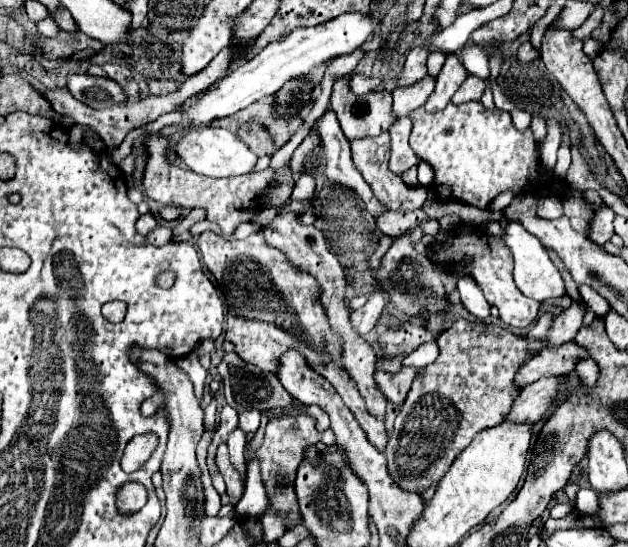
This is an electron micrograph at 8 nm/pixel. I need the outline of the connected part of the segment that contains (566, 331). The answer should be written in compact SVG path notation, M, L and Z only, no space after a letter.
M572 301L572 305L568 309L564 309L554 319L554 327L550 331L548 343L550 345L562 345L566 341L572 341L576 337L578 329L582 327L582 319L584 319L586 311L588 311L588 305L584 301Z

